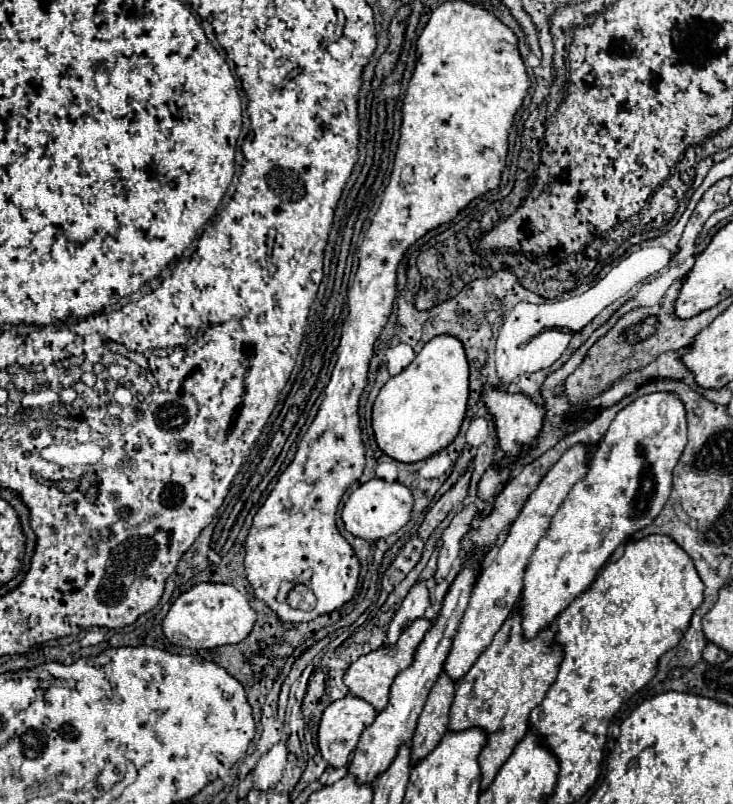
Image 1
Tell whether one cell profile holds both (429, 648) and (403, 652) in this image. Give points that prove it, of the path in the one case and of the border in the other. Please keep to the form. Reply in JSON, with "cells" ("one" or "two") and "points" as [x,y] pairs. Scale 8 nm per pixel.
{"cells":"two","points":[[390,690],[394,679],[414,662],[414,653],[416,653],[416,649],[422,643],[426,633],[432,628],[433,621]]}

